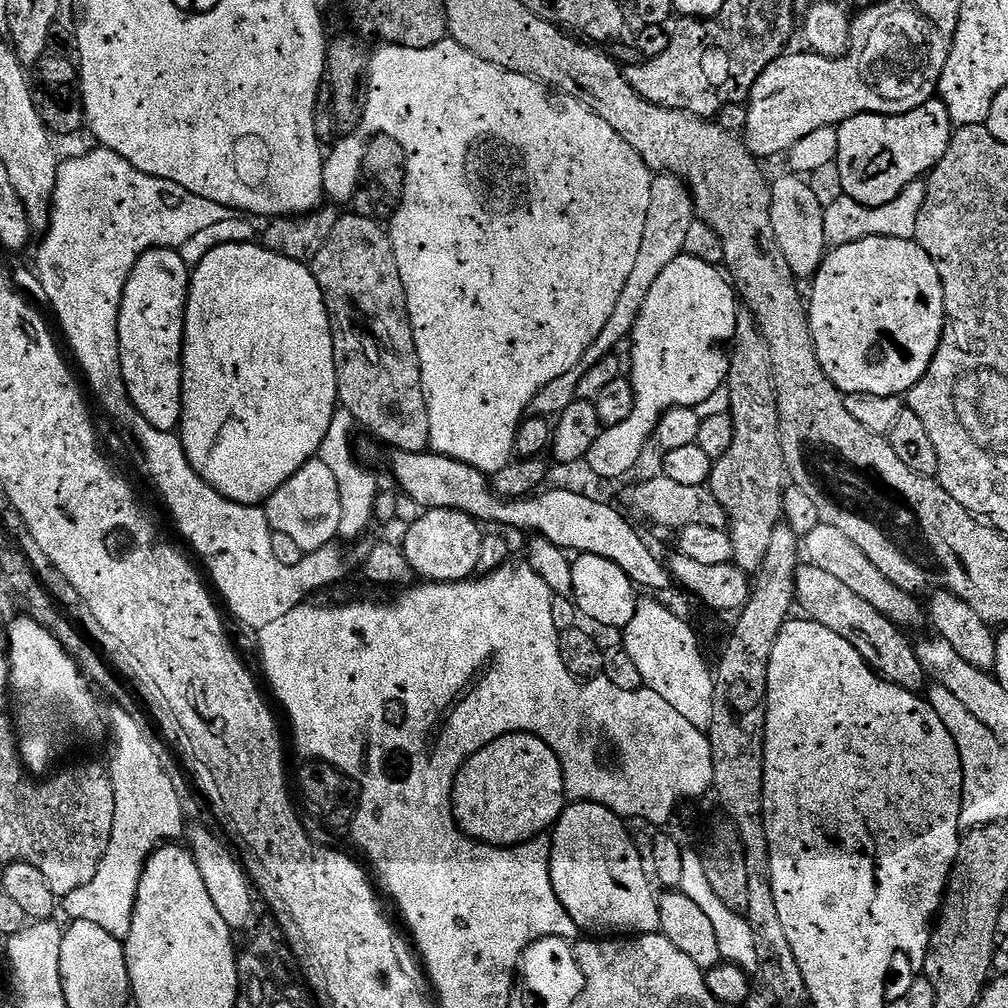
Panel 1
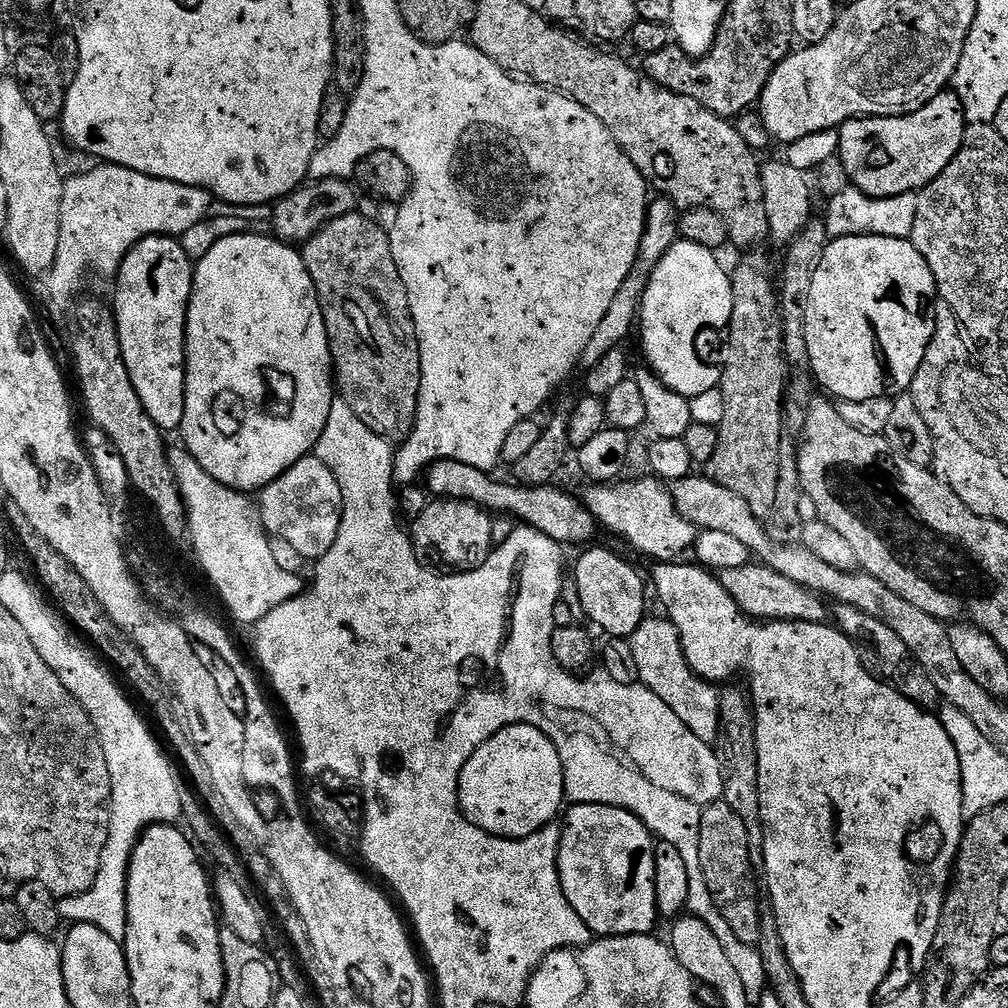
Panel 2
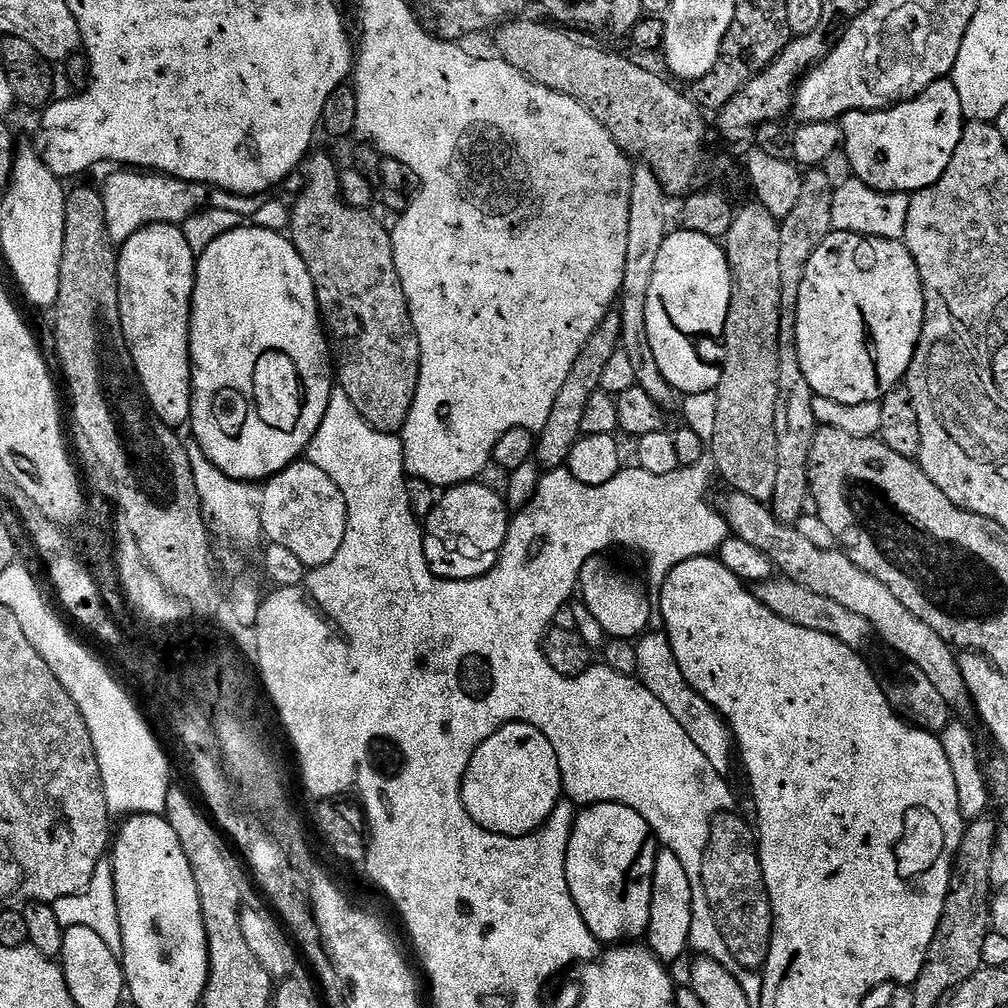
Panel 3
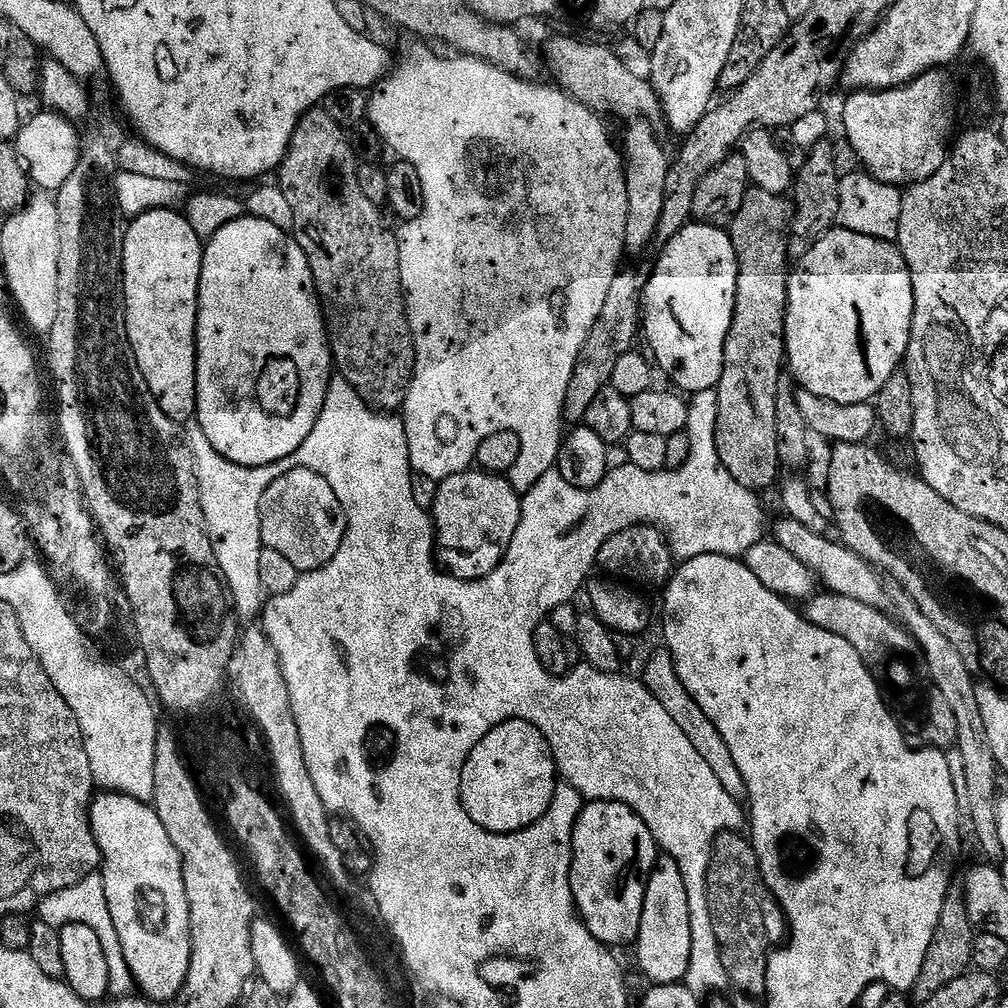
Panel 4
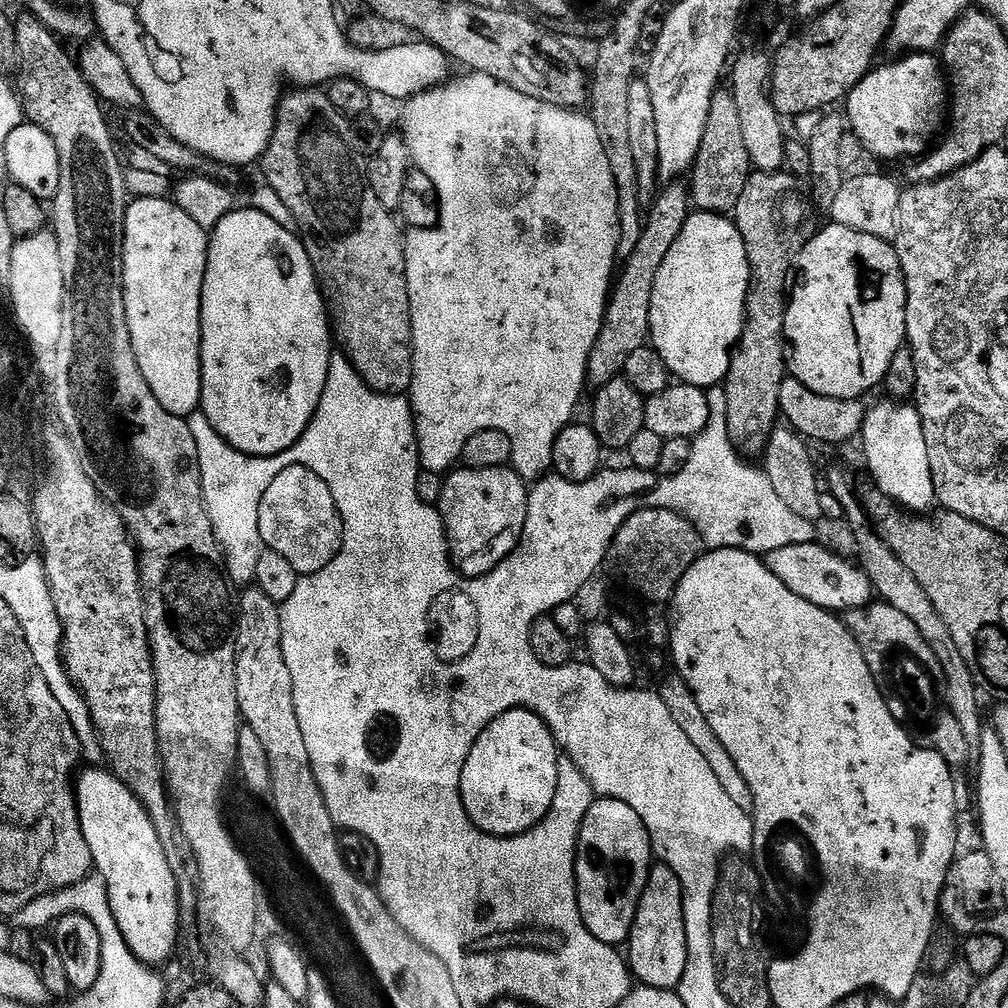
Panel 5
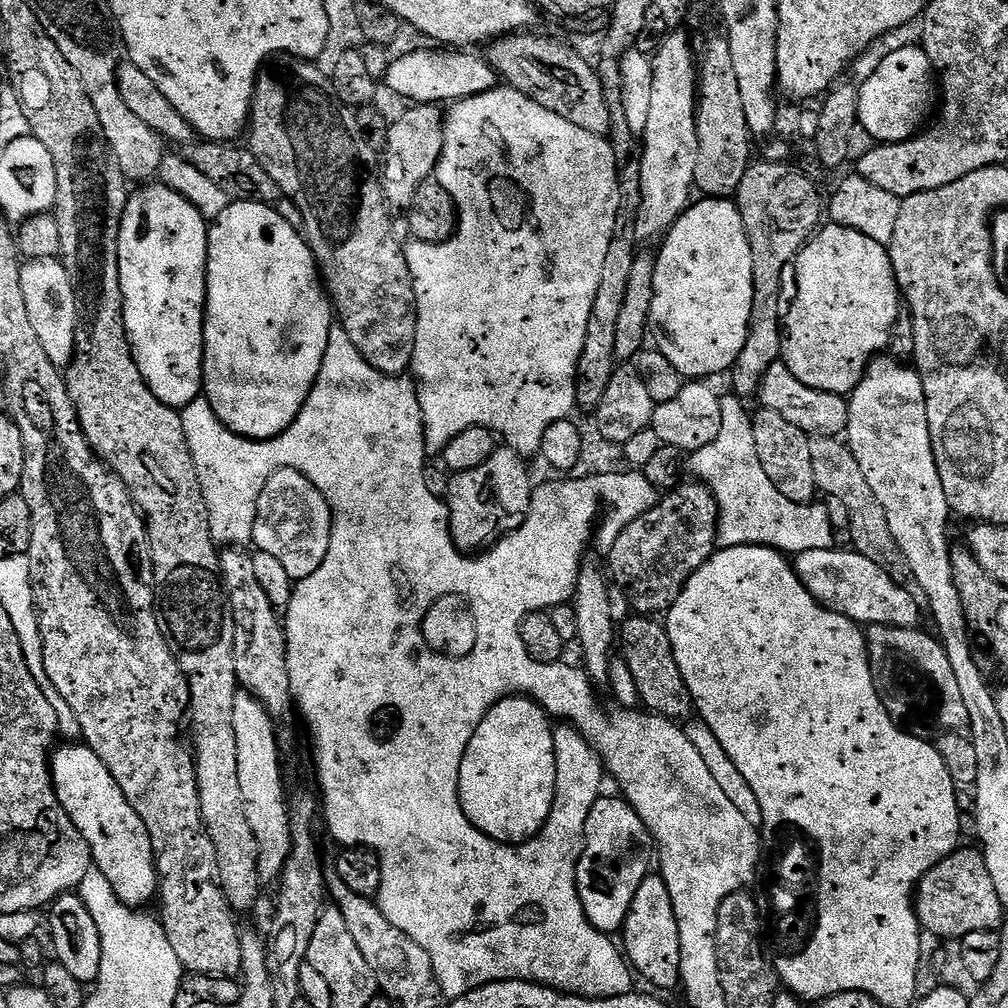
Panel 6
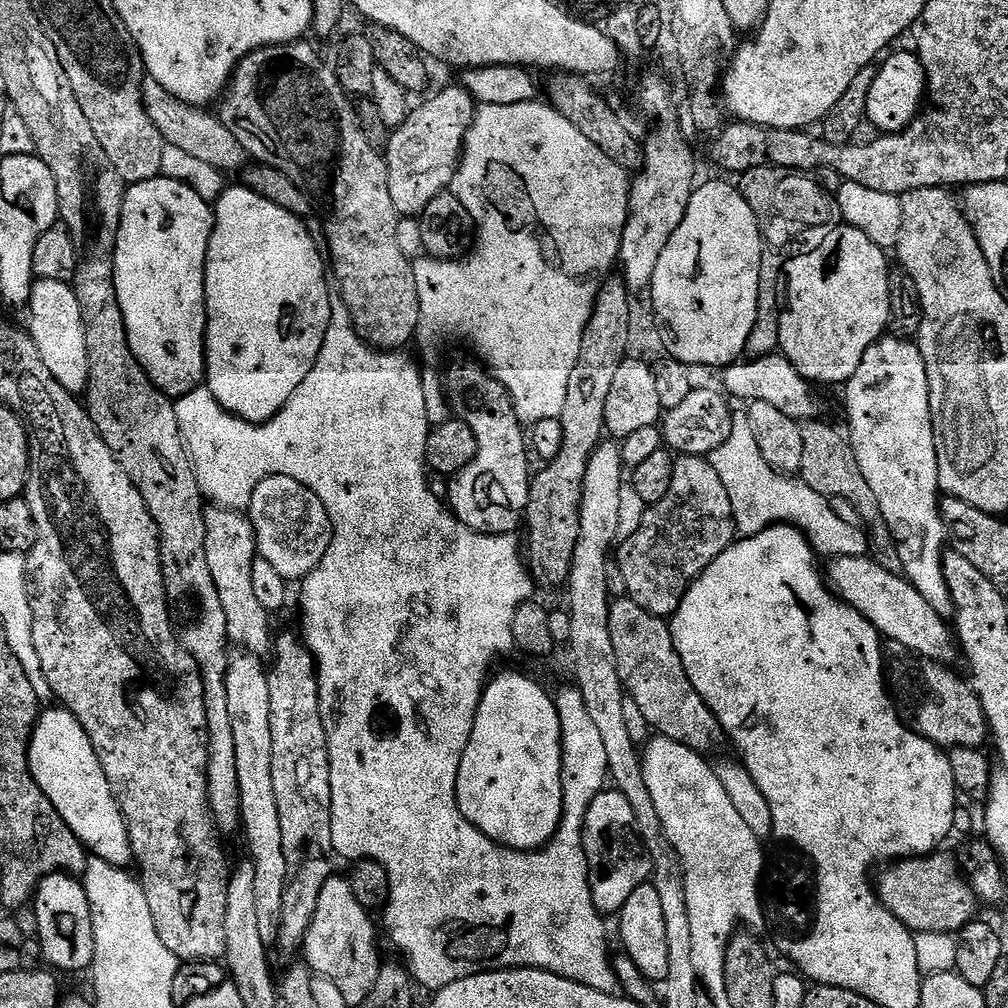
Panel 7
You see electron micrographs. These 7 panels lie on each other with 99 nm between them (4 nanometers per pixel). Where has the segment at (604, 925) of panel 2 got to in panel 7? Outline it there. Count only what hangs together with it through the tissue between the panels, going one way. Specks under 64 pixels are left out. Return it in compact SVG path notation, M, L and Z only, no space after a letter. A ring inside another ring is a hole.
M605 790L590 802L584 827L584 849L594 906L602 914L619 914L622 906L626 906L626 898L630 898L638 886L649 883L652 875L652 860L644 843L644 833L638 830L638 818L634 818L634 809L622 793Z

